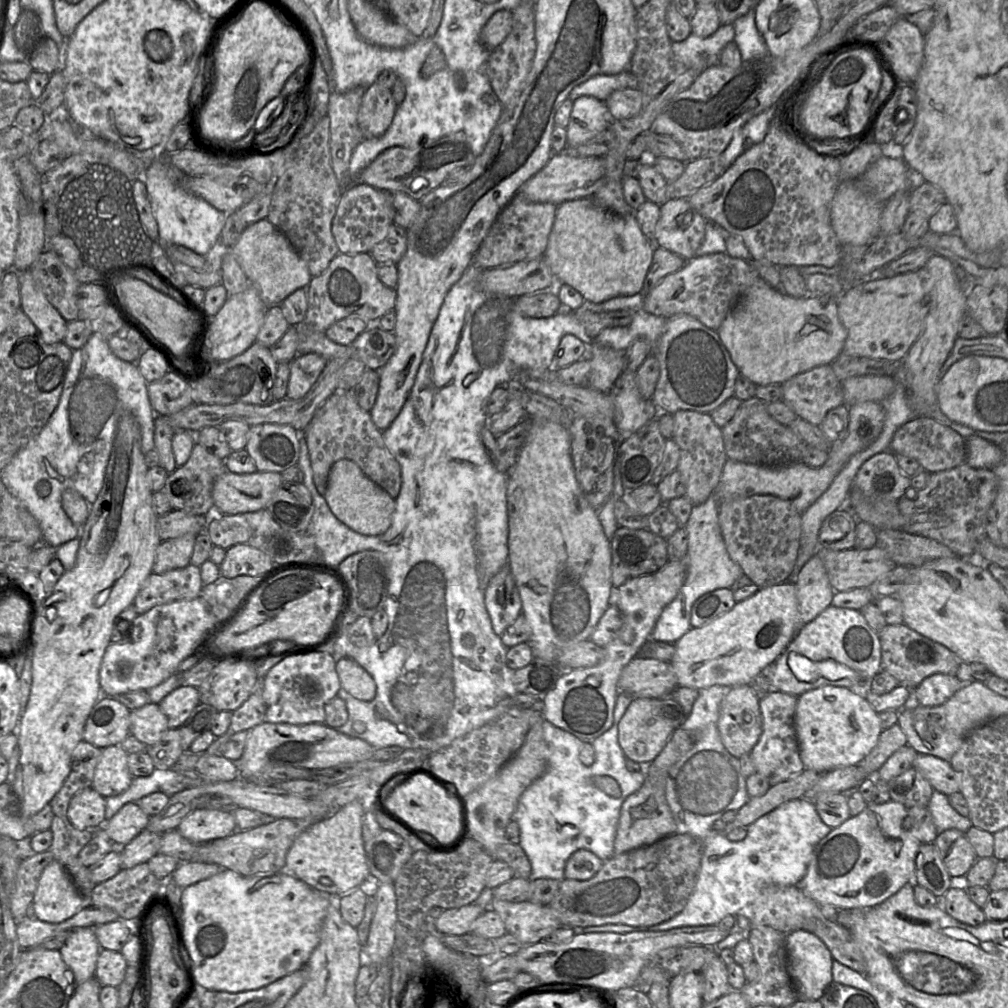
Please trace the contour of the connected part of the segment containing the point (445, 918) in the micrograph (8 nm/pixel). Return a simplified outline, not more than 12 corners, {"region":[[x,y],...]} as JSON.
{"region":[[475,903],[447,909],[435,920],[448,935],[470,933],[486,909]]}

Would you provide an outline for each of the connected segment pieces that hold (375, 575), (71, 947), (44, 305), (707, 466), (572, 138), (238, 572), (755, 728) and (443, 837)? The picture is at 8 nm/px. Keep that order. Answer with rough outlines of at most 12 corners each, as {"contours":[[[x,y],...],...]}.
{"contours":[[[376,550],[334,568],[346,608],[372,618],[384,608],[389,565]],[[91,927],[59,951],[77,984],[95,976],[101,946]],[[29,269],[17,271],[21,310],[47,344],[63,342],[67,321]],[[673,414],[676,470],[694,505],[716,490],[727,461],[710,414]],[[573,101],[566,127],[575,148],[609,128],[604,101]],[[248,544],[226,550],[221,576],[263,576],[275,565]],[[750,685],[728,689],[717,728],[734,757],[750,753],[762,732]],[[424,774],[386,806],[444,847],[463,835],[458,801]]]}

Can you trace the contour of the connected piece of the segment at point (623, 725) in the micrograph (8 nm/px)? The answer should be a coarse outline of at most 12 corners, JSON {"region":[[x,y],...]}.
{"region":[[633,699],[618,725],[626,758],[652,762],[675,731],[662,701]]}

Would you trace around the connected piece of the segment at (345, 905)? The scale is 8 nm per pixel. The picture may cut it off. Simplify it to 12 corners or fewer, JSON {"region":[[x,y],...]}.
{"region":[[374,880],[338,897],[343,919],[357,928],[369,897]]}

